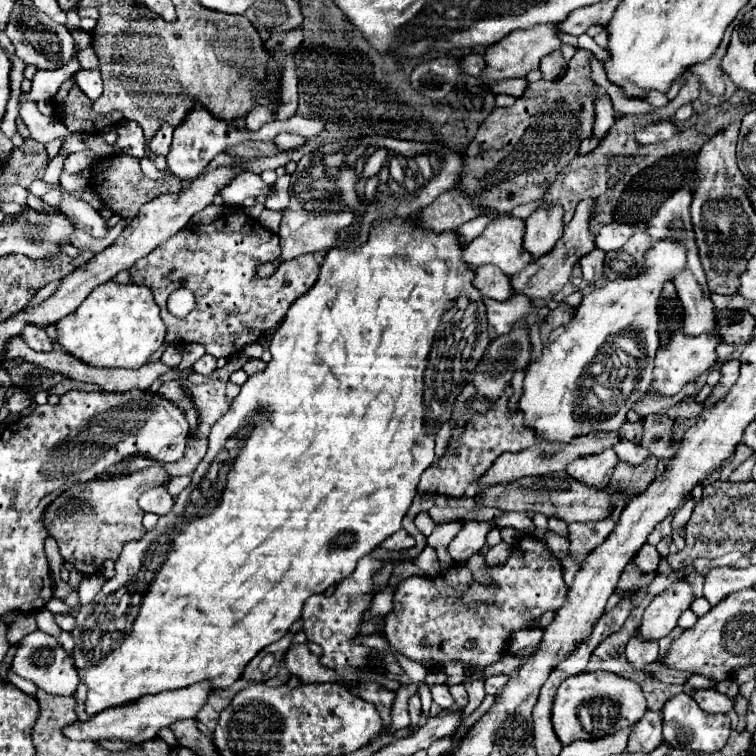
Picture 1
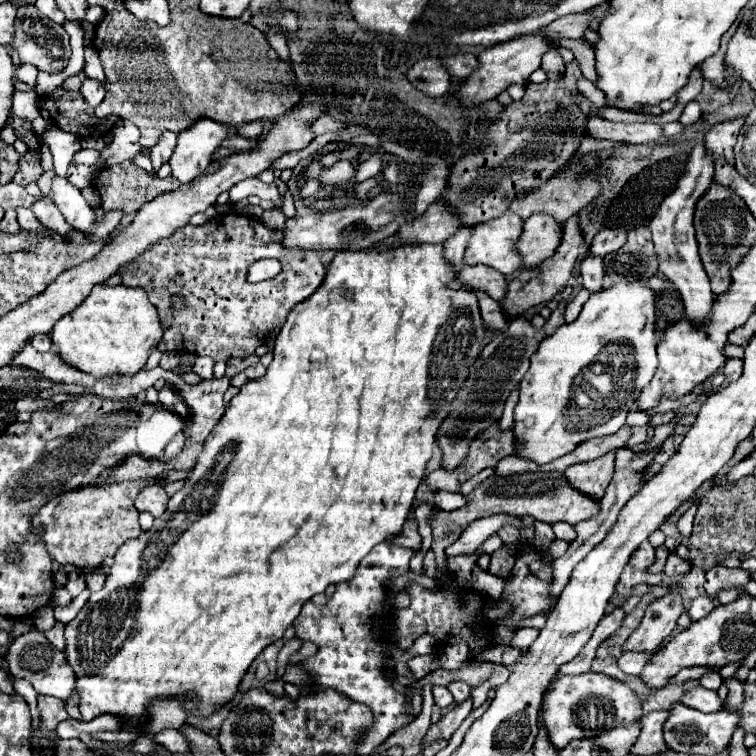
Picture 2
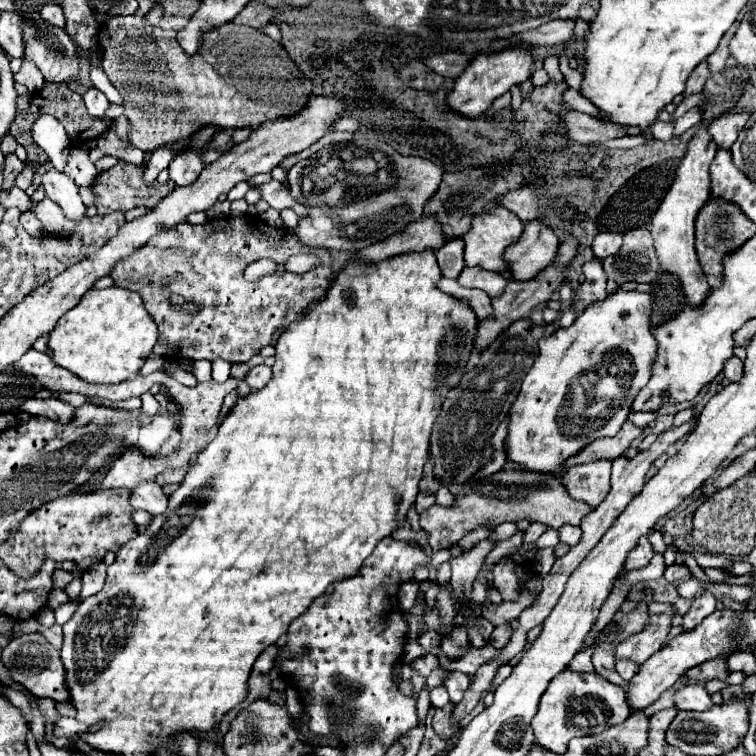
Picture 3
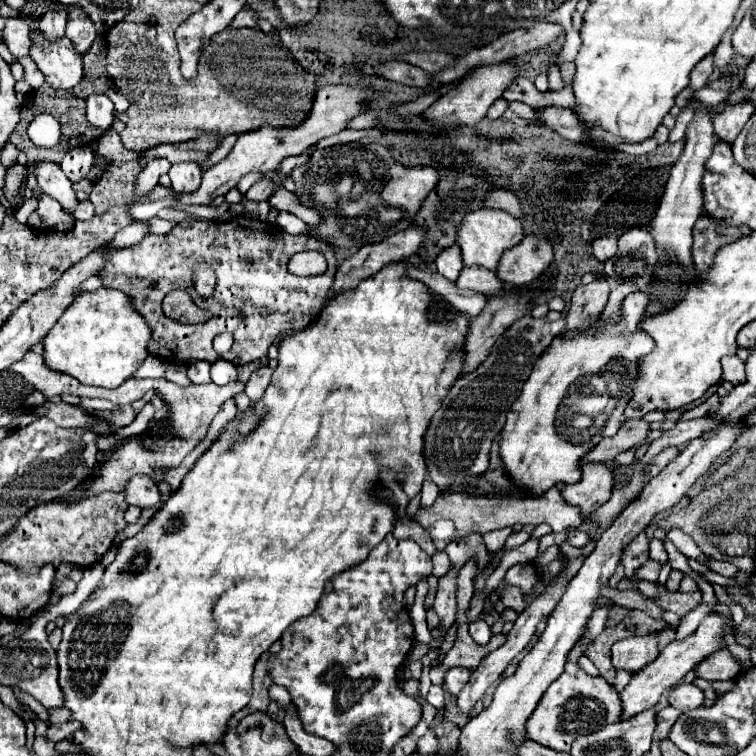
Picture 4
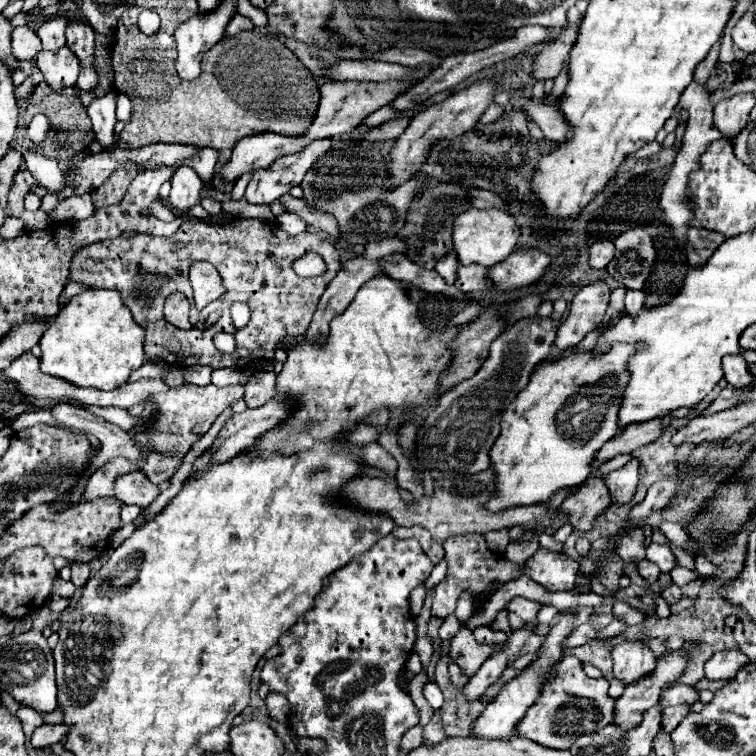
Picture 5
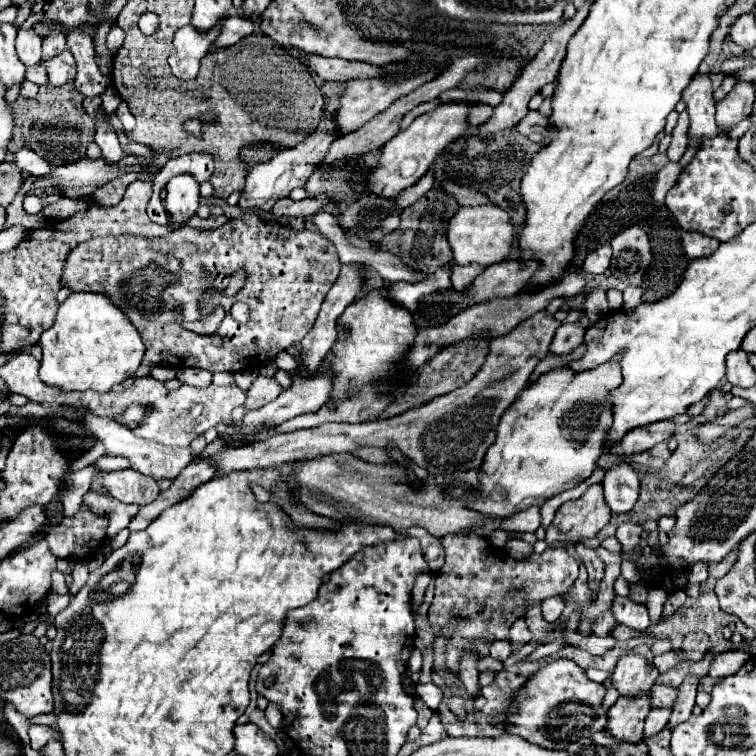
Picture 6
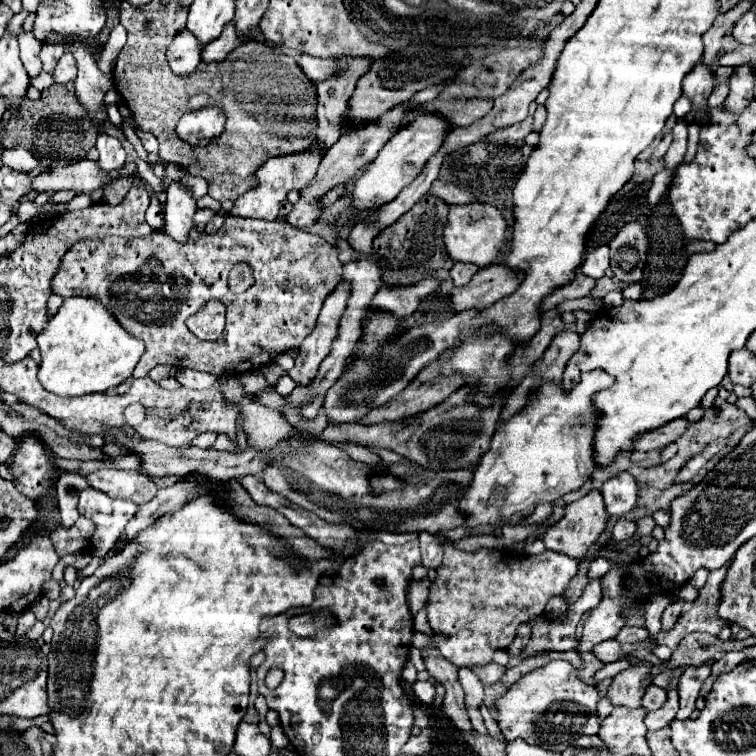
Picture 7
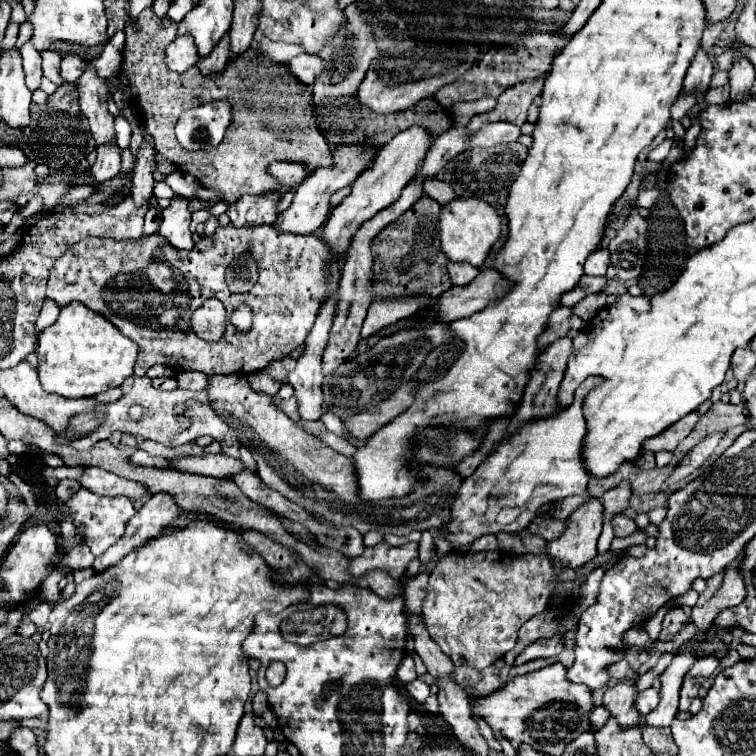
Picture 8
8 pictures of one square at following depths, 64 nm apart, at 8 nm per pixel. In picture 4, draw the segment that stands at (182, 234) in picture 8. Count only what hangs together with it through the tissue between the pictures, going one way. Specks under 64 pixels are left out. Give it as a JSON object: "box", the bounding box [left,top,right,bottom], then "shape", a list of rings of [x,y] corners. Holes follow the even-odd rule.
{"box":[168,162,202,194],"shape":[[[180,162],[180,164],[172,164],[168,176],[172,180],[174,194],[196,192],[196,188],[200,188],[202,170],[196,162]]]}

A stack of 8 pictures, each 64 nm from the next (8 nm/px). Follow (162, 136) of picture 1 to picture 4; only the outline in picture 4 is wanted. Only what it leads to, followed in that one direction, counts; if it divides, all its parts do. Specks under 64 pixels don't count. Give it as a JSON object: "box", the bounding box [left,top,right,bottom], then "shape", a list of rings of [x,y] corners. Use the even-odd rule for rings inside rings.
{"box":[134,158,170,203],"shape":[[[156,158],[152,162],[146,164],[146,168],[136,176],[136,188],[134,188],[134,194],[137,198],[135,203],[147,203],[149,202],[148,194],[154,188],[158,186],[158,180],[162,174],[166,174],[170,170],[170,162],[164,160],[164,158]]]}

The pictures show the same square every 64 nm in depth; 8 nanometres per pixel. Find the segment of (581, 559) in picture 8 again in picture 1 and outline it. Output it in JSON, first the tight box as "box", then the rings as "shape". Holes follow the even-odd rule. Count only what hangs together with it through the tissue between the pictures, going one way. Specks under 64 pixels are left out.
{"box":[566,448,618,488],"shape":[[[608,448],[598,456],[586,456],[586,458],[574,460],[572,464],[568,464],[566,472],[568,476],[572,476],[574,480],[580,480],[582,484],[604,488],[610,482],[616,464],[618,464],[618,458],[614,450]]]}

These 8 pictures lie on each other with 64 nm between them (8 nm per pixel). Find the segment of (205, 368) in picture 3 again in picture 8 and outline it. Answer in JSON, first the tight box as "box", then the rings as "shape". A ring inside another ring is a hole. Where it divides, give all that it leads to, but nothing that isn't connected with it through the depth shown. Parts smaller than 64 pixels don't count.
{"box":[176,372,208,392],"shape":[[[178,372],[176,382],[178,382],[178,388],[192,390],[192,392],[200,392],[208,386],[206,374],[202,374],[202,372]]]}

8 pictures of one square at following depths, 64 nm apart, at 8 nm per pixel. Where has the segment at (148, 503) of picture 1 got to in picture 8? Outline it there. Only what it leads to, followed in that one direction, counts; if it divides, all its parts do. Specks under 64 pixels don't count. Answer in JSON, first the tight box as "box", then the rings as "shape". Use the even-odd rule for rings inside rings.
{"box":[78,466,150,500],"shape":[[[84,466],[84,474],[78,478],[78,482],[82,488],[98,496],[128,496],[130,500],[150,498],[150,492],[142,484],[120,478],[98,466]]]}

